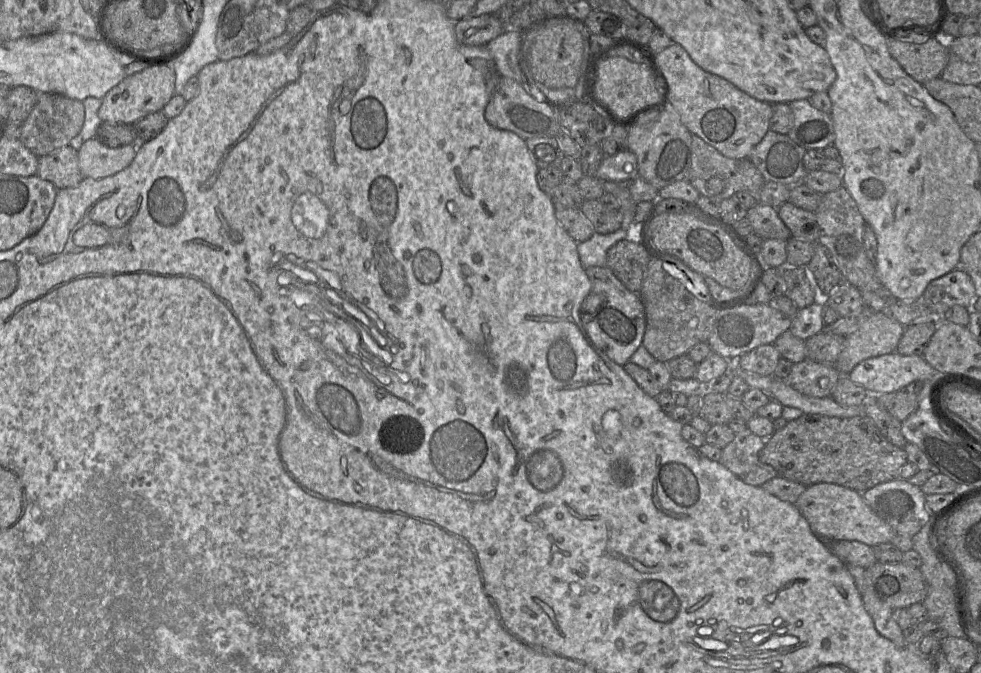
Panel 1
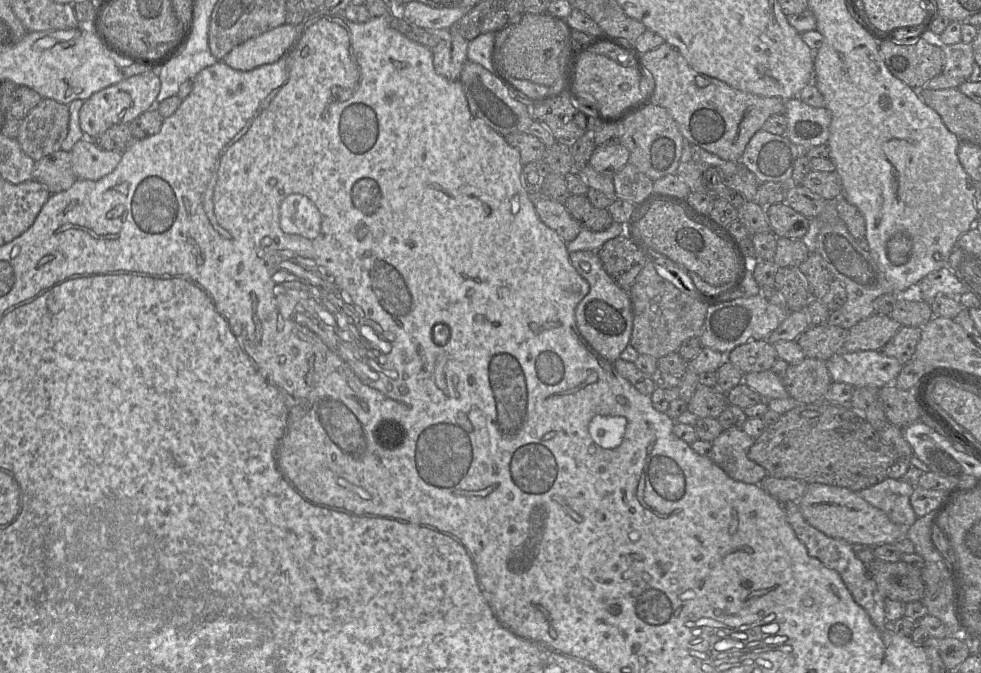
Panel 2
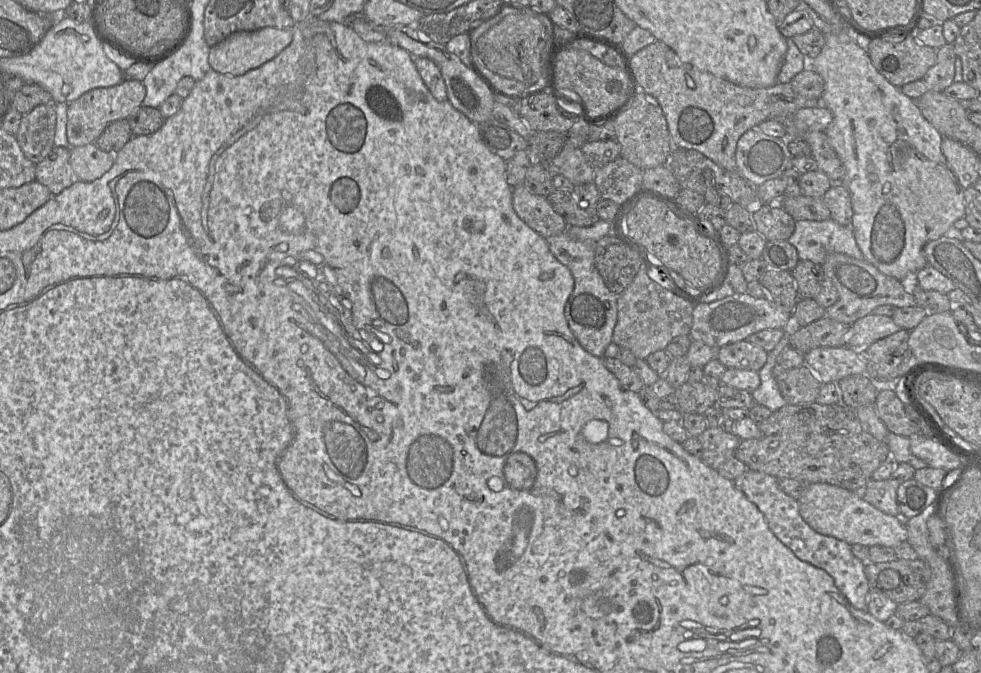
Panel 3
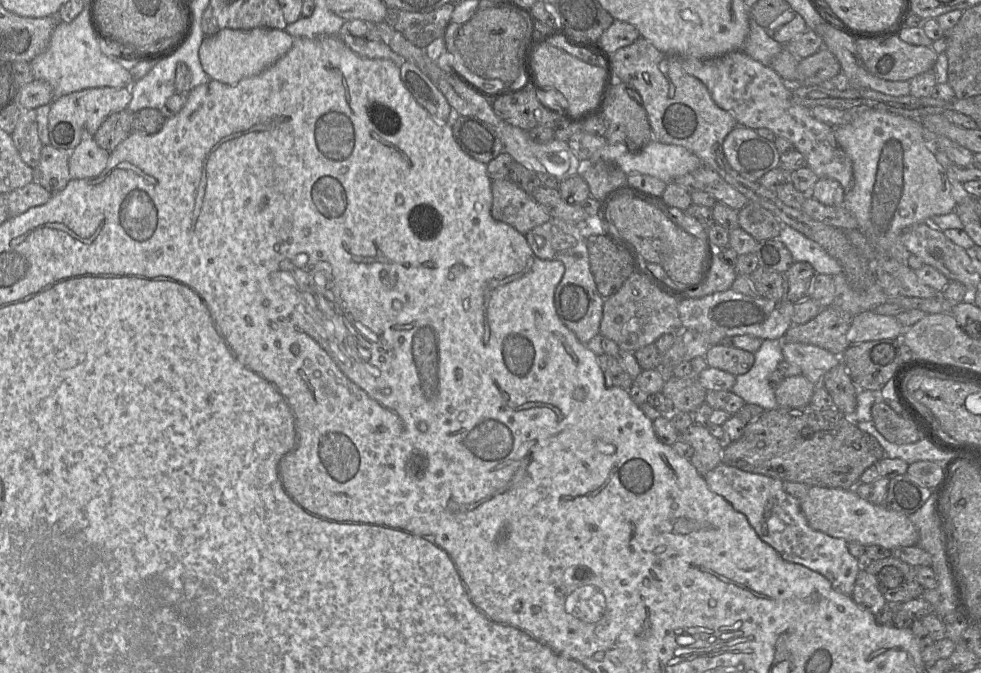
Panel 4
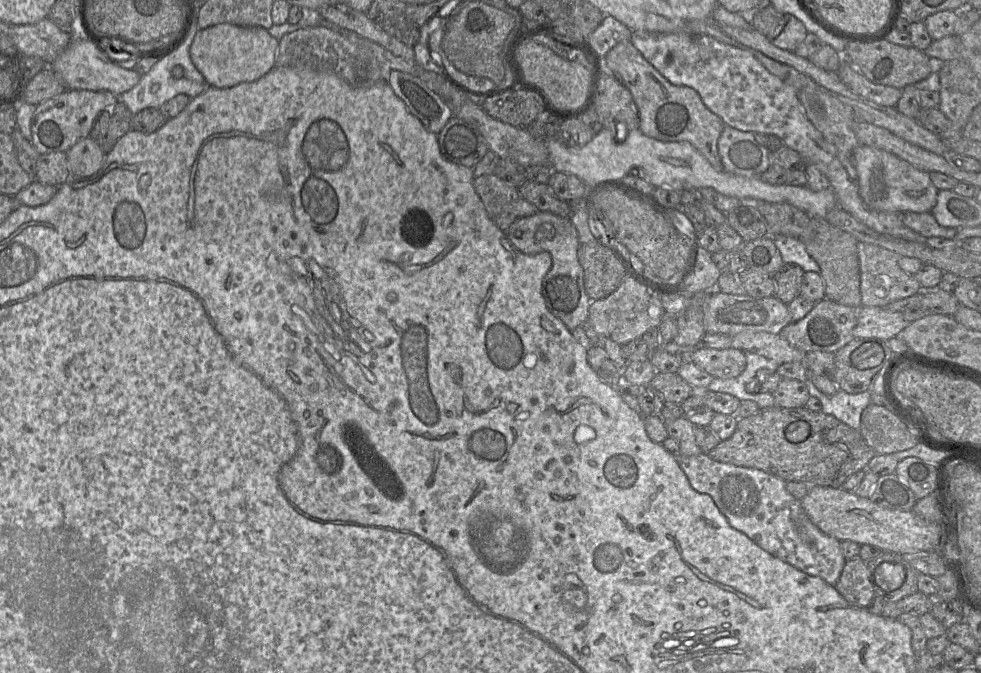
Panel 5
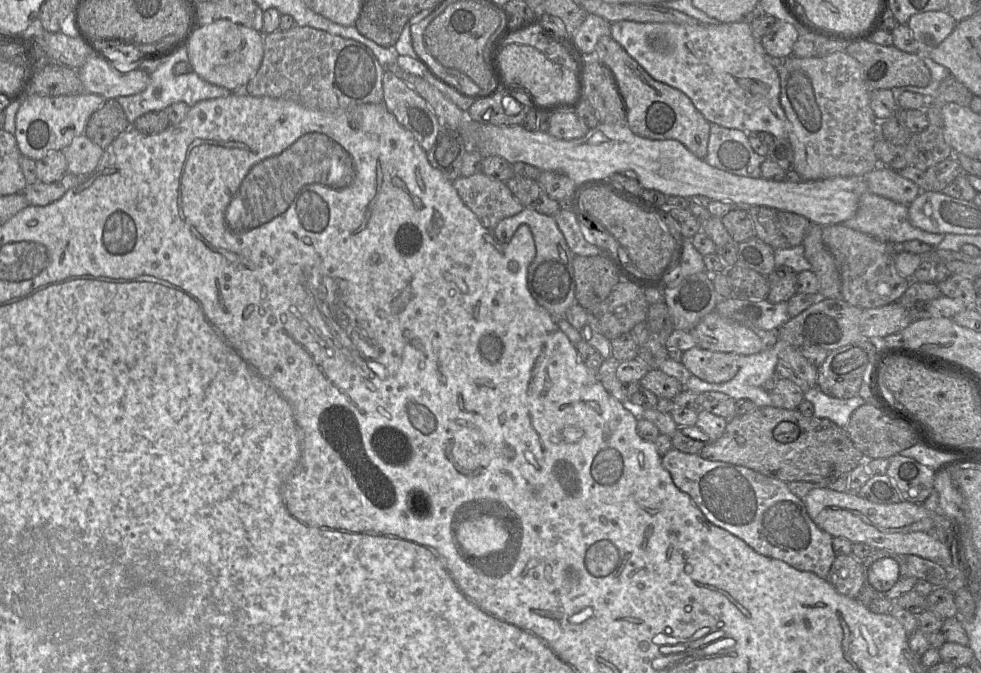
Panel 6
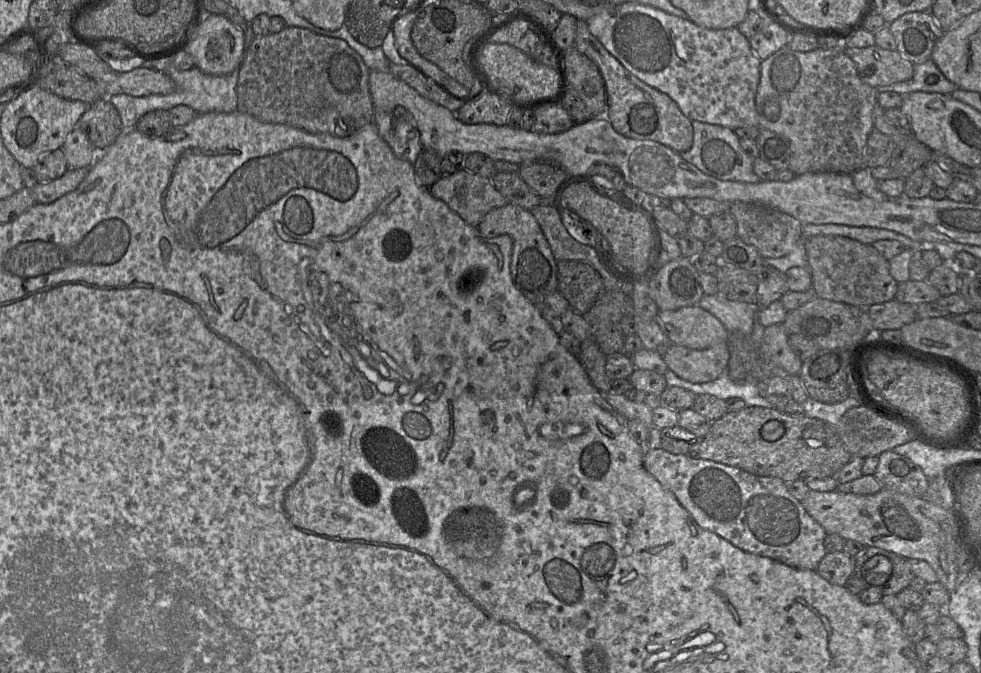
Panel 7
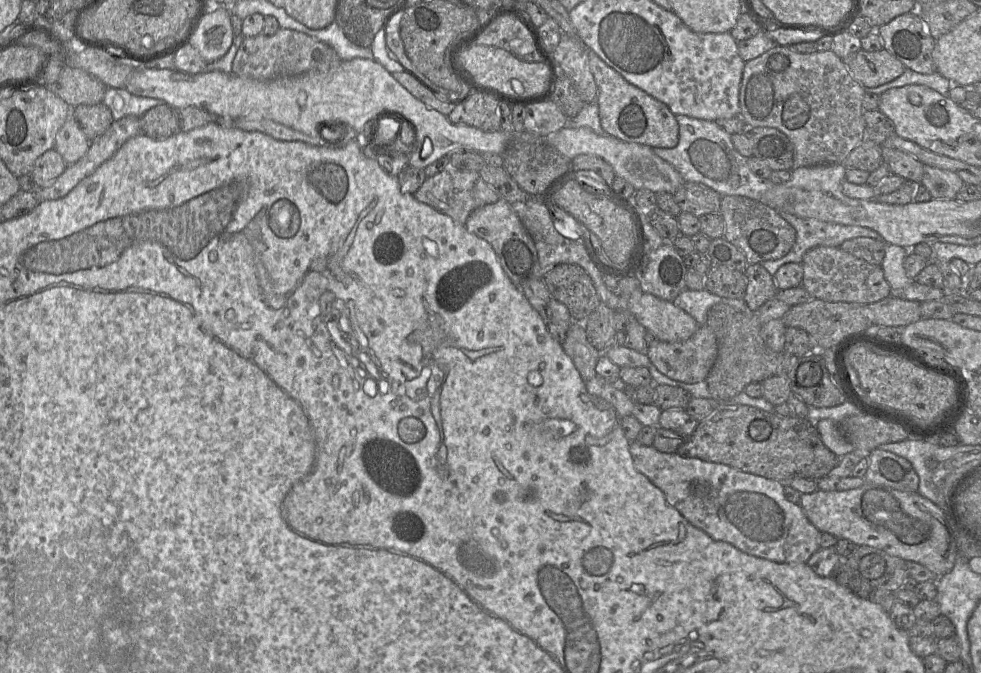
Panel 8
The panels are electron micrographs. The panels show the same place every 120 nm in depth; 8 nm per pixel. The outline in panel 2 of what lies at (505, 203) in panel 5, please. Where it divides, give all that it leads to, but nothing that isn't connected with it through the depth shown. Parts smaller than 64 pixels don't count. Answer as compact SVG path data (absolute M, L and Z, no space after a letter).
M539 194L531 200L541 221L554 230L566 243L574 240L582 229L581 224L567 211L564 204Z

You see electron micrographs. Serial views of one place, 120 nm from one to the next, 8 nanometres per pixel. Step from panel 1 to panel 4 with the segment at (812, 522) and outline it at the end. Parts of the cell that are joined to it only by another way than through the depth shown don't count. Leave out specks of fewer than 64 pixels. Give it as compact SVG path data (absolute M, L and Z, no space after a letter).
M809 487L806 496L800 501L800 508L812 529L847 542L895 550L917 545L919 541L918 530L909 516L885 505L872 504L859 497L853 489Z

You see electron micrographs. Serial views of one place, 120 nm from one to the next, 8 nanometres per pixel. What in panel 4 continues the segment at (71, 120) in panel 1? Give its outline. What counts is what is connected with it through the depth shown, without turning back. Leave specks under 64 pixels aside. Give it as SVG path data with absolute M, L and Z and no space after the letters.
M36 109L23 111L11 137L22 160L34 169L39 163L43 147L38 135Z

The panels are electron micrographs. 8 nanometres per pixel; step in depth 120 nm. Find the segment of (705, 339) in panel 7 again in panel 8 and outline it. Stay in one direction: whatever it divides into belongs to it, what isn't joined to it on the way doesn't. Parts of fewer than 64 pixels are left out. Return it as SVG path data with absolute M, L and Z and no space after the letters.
M649 293L632 294L628 299L628 312L647 330L651 339L666 342L681 342L689 339L700 327L696 320L672 302Z

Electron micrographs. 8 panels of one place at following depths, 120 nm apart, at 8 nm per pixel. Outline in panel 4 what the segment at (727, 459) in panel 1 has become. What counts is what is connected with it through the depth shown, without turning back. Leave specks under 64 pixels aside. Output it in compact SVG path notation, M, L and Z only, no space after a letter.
M694 423L680 433L680 439L692 446L694 453L689 459L697 472L704 476L722 462L725 442L712 436L705 426Z

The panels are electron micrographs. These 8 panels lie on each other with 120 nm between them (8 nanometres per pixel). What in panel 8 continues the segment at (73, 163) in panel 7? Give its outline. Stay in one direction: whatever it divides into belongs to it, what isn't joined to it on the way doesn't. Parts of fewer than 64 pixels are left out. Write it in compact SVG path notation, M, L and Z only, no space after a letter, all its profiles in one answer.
M69 116L55 137L54 149L62 156L67 165L83 158L89 150L91 141L80 129L78 123Z

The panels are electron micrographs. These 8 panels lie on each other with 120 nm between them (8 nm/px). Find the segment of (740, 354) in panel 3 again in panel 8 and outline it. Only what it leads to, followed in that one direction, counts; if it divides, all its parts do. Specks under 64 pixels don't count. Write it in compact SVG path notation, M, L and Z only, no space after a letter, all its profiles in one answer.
M700 325L698 330L687 340L666 342L651 339L646 350L652 365L665 376L688 384L705 381L717 358L718 348L714 333L707 325Z

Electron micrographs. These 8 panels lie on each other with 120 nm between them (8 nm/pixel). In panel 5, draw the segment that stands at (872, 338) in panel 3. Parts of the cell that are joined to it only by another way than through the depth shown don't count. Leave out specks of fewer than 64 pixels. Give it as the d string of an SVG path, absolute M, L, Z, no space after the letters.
M862 306L858 309L854 338L878 338L890 340L898 337L909 323L903 313L882 307Z

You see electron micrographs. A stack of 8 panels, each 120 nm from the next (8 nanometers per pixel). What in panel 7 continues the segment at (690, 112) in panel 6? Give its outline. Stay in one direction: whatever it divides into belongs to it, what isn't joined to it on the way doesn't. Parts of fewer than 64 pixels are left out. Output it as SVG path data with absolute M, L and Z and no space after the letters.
M578 21L575 47L598 66L605 82L608 119L621 135L637 139L652 140L682 153L693 144L692 121L680 110L667 94L642 82L630 73L603 44L591 34L586 21Z

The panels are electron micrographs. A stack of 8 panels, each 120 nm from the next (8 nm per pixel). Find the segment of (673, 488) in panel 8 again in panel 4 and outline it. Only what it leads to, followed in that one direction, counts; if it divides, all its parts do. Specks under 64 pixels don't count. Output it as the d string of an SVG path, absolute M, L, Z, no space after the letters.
M721 463L703 476L709 489L723 497L748 520L762 541L784 560L799 564L824 576L832 588L851 596L863 563L852 556L847 541L812 529L800 508L800 501L783 489L783 482L765 475L749 473Z

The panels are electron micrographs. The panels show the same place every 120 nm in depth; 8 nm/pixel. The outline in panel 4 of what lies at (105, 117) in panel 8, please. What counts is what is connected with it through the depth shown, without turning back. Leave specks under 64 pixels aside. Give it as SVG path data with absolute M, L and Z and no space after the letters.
M128 107L108 115L94 135L103 149L112 152L132 132L133 111Z

